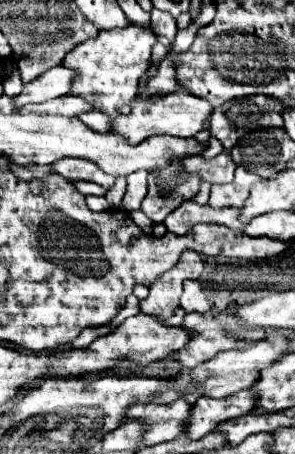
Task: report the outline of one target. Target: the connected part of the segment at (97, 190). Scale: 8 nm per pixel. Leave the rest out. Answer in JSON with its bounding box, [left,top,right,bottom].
[75,181,105,196]

